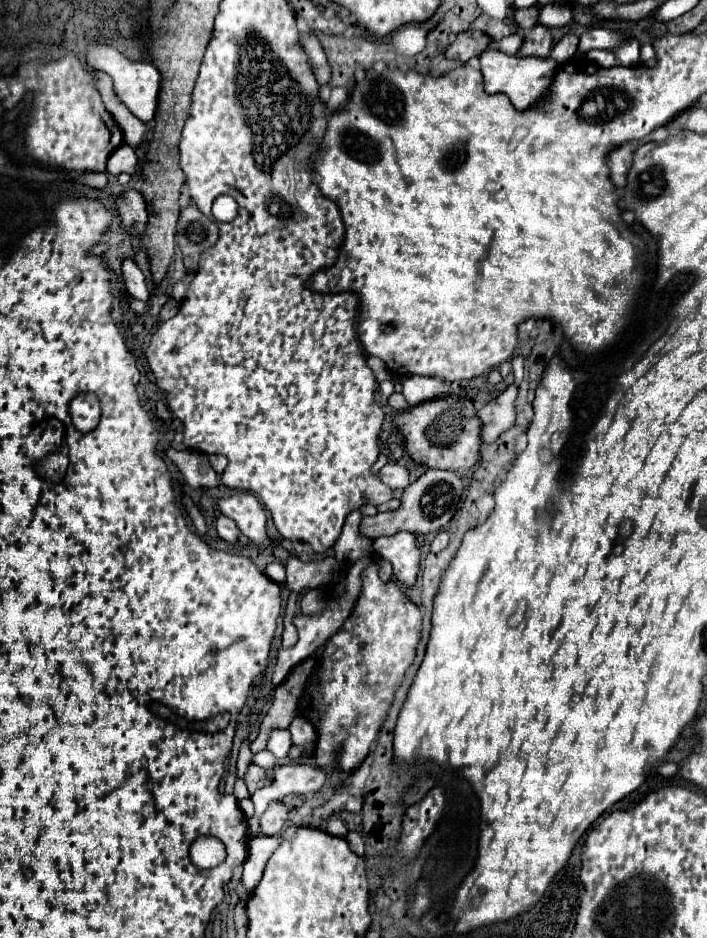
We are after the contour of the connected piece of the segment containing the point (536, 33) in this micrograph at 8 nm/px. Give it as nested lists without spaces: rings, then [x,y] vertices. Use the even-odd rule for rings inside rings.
[[[537,25],[527,33],[517,55],[519,57],[549,57],[551,47],[553,47],[553,37],[549,29],[543,25]]]

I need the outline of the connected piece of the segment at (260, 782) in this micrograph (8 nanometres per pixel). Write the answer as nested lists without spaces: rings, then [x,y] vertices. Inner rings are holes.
[[[251,763],[249,769],[247,769],[247,773],[245,773],[245,777],[243,777],[243,781],[247,783],[249,793],[255,793],[259,787],[263,787],[269,781],[269,777],[267,777],[265,769],[261,769],[261,767],[257,767],[257,765]]]

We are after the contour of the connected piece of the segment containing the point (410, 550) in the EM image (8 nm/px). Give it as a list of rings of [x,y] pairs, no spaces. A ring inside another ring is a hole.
[[[395,533],[391,537],[379,537],[373,541],[373,549],[377,555],[391,561],[395,579],[401,585],[405,587],[415,585],[421,553],[411,533]]]

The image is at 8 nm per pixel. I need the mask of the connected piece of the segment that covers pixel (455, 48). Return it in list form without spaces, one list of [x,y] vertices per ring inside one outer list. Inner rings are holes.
[[[463,31],[457,35],[455,43],[447,49],[449,59],[459,59],[467,63],[473,57],[479,57],[491,45],[491,37],[481,31]]]

